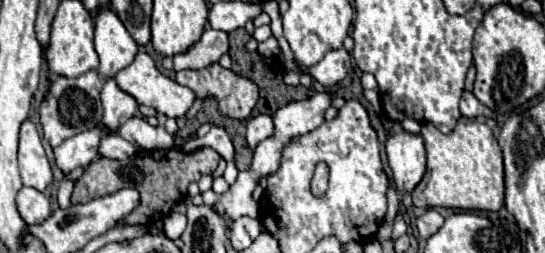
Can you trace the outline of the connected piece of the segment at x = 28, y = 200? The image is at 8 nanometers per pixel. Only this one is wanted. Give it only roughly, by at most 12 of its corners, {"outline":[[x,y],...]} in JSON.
{"outline":[[23,187],[17,209],[27,225],[51,215],[49,199],[41,191]]}

